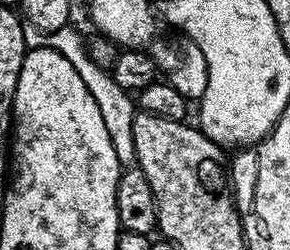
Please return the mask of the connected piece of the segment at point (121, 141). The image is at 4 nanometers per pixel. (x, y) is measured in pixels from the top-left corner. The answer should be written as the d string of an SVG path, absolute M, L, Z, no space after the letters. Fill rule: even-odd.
M66 25L58 31L44 33L38 28L27 27L25 32L27 47L30 48L52 48L58 53L64 54L68 58L80 78L84 81L84 86L88 87L92 98L96 100L100 108L100 114L104 117L104 126L108 126L108 138L112 138L112 150L116 150L116 158L123 166L130 166L135 163L134 159L134 139L130 127L134 124L137 116L136 102L128 93L117 85L113 75L105 68L100 68L92 62L87 54L85 37L74 29L73 25Z

